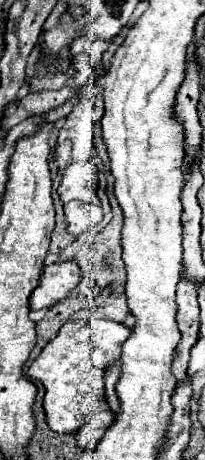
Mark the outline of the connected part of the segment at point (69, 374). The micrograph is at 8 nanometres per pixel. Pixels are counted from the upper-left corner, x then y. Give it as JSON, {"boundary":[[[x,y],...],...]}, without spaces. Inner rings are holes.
{"boundary":[[[68,321],[62,325],[60,333],[42,349],[38,359],[30,365],[28,375],[32,379],[38,379],[46,389],[44,413],[46,413],[48,427],[52,431],[76,433],[82,427],[82,423],[86,425],[90,421],[97,424],[97,418],[98,421],[100,419],[101,428],[108,428],[108,425],[112,423],[112,409],[110,409],[106,395],[104,395],[104,371],[120,359],[122,343],[128,337],[130,337],[130,329],[122,323],[116,323],[116,321]]]}

